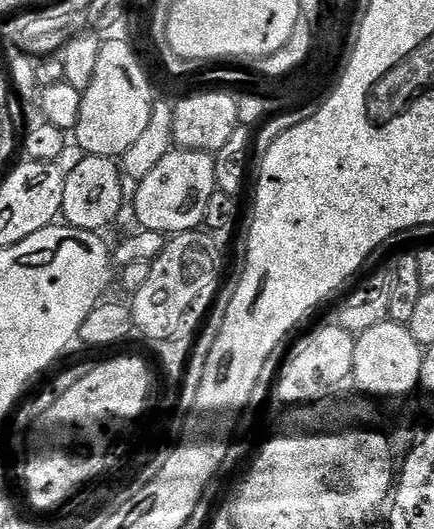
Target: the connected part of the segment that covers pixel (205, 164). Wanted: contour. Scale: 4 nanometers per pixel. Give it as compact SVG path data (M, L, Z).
M197 148L167 151L149 174L139 181L133 201L135 220L140 229L164 234L196 231L206 218L209 198L217 190L215 156Z

